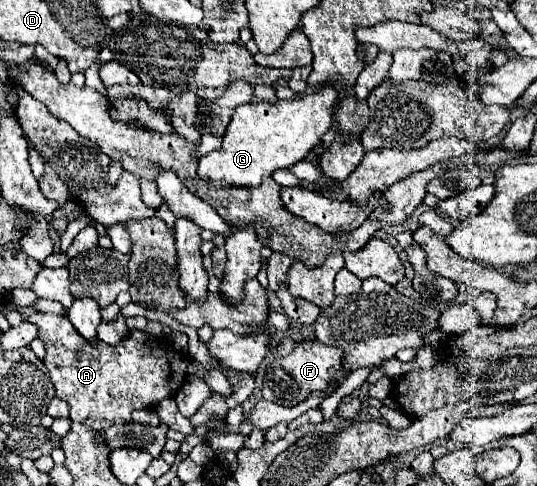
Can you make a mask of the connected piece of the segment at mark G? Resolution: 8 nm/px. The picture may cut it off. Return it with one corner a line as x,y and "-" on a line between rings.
321,86
303,98
279,100
277,104
251,102
239,106
227,126
223,146
199,158
199,178
207,180
213,188
259,186
265,176
271,176
279,168
291,168
321,142
321,136
331,128
335,102
337,90
333,90
333,86

